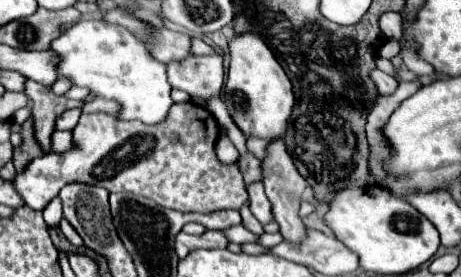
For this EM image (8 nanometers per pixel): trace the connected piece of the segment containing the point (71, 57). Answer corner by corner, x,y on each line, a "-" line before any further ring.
80,20
52,42
52,50
62,58
58,64
60,76
68,76
74,86
90,88
100,98
122,104
120,120
158,124
174,104
170,98
172,88
166,80
166,66
156,62
146,52
146,46
130,30
124,30
124,26
104,20

